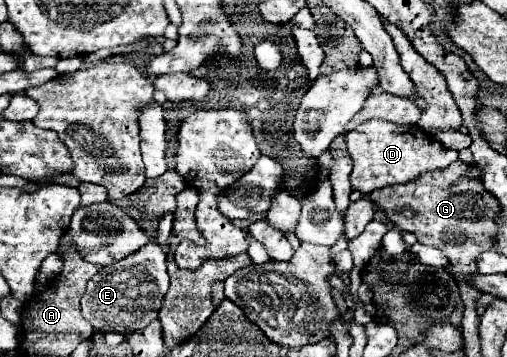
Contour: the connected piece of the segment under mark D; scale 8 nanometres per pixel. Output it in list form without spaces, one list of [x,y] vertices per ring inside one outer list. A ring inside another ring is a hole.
[[[367,120],[359,124],[353,132],[345,136],[347,150],[353,158],[353,172],[349,176],[351,188],[369,194],[383,186],[405,184],[429,170],[447,168],[451,162],[457,160],[457,152],[445,148],[437,140],[433,140],[425,130],[419,126],[399,126],[387,120]]]

